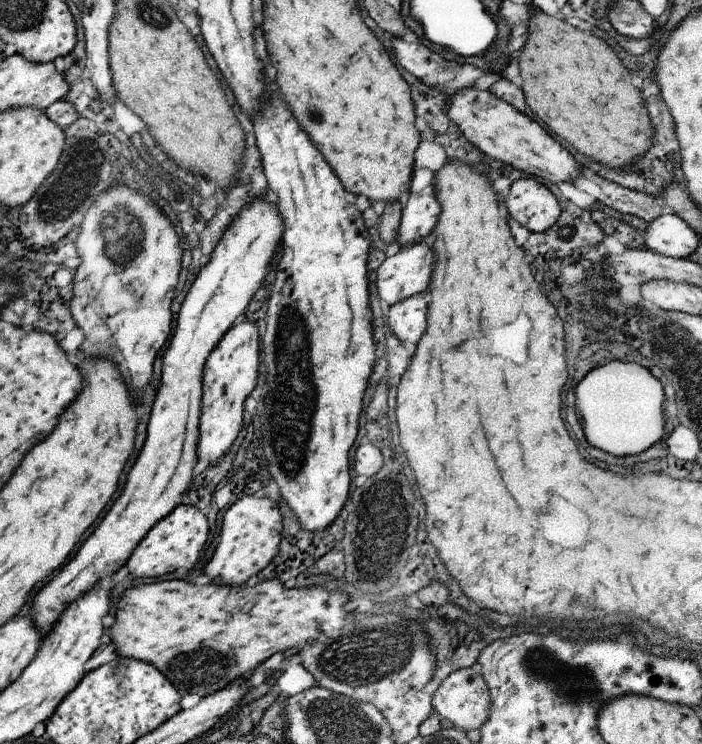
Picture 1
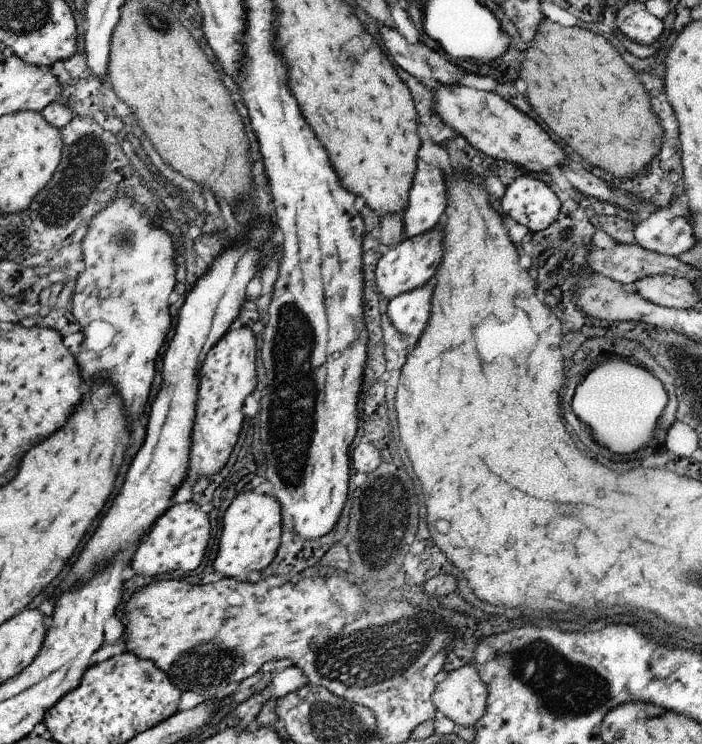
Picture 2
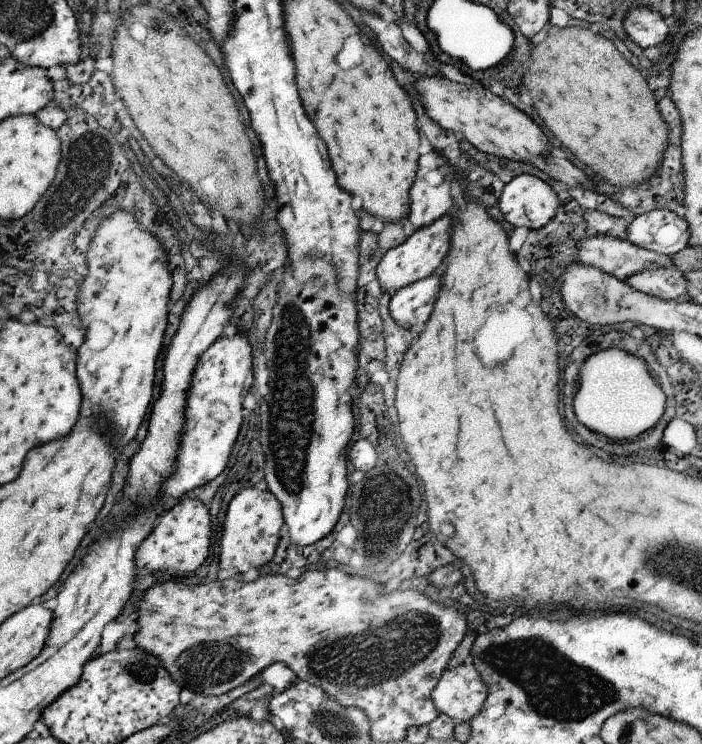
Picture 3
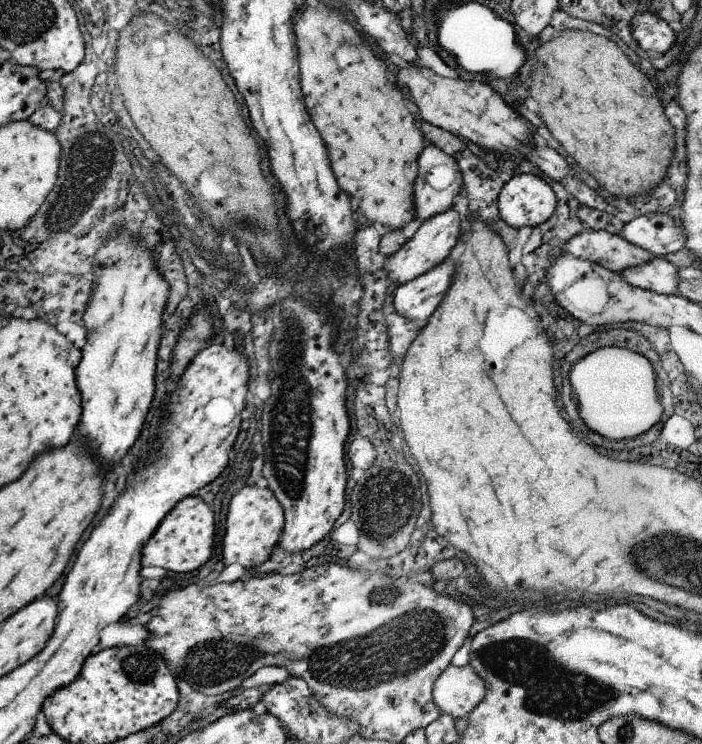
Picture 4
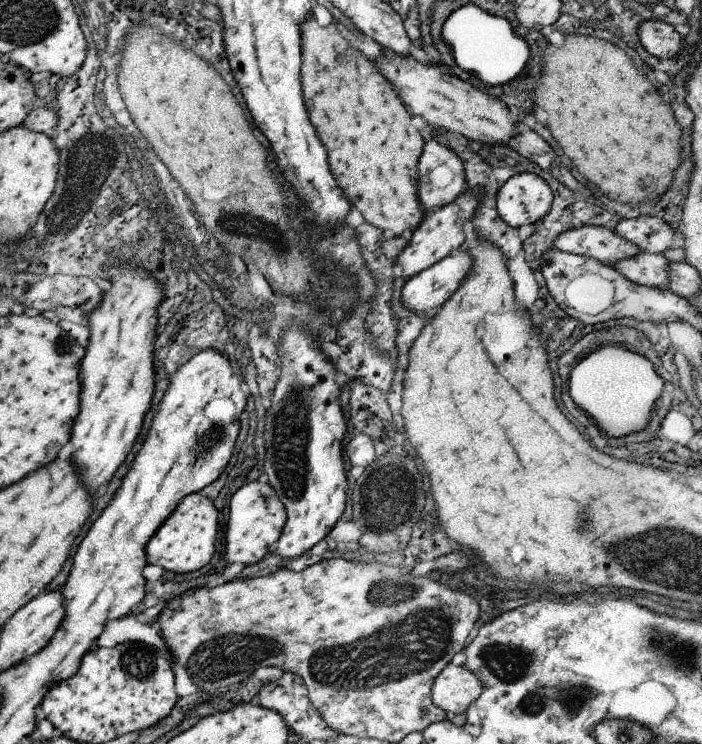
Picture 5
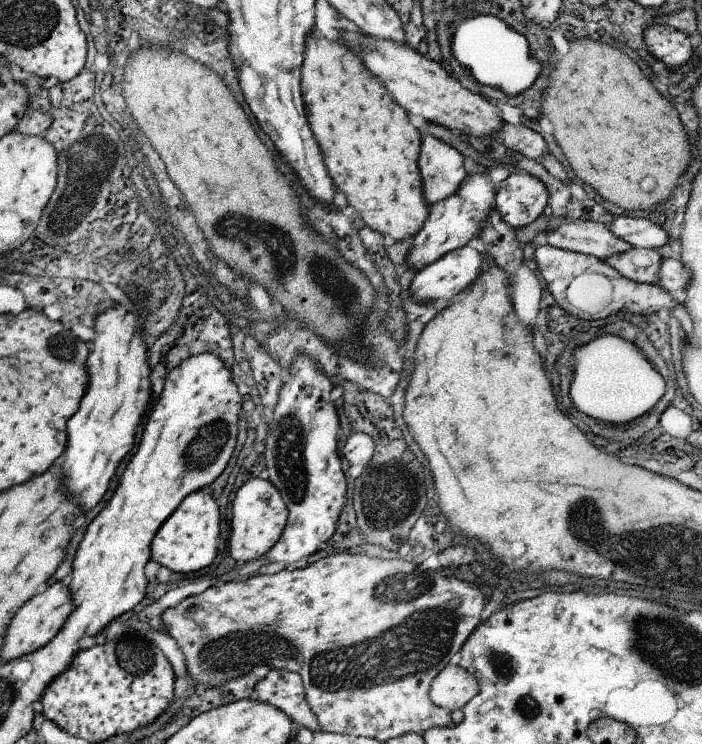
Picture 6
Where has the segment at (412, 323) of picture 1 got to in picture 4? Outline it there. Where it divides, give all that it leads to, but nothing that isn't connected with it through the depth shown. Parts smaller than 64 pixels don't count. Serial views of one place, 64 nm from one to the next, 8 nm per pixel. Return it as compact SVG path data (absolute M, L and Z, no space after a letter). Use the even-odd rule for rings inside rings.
M445 258L441 266L427 270L421 274L421 278L413 278L413 282L397 286L393 294L393 310L405 320L411 320L423 328L423 324L427 324L435 308L441 304L441 294L445 294L449 288L451 266L455 270L455 262Z

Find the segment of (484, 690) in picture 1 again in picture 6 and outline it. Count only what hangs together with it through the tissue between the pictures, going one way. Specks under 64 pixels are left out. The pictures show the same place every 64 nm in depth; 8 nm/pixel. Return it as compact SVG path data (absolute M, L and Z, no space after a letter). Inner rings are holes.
M445 666L431 682L431 702L445 708L449 714L461 710L481 692L479 682L461 666Z

